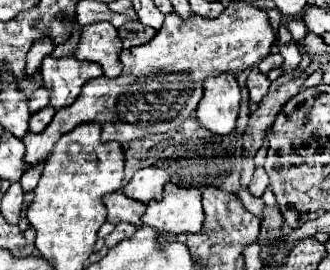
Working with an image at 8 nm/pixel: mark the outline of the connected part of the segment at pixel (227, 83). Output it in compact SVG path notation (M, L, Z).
M222 73L204 81L204 97L196 107L196 119L204 129L216 135L228 135L236 127L240 87L236 75Z

